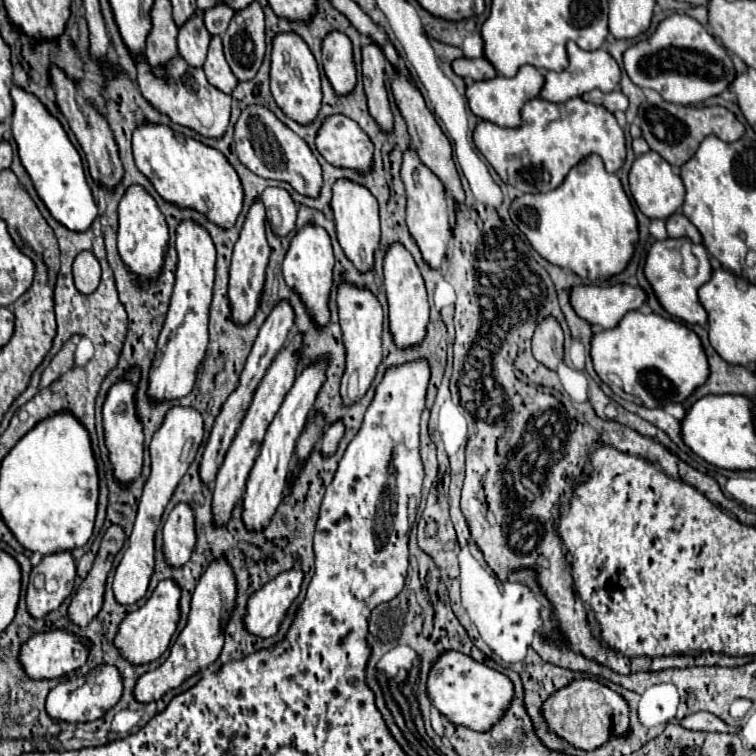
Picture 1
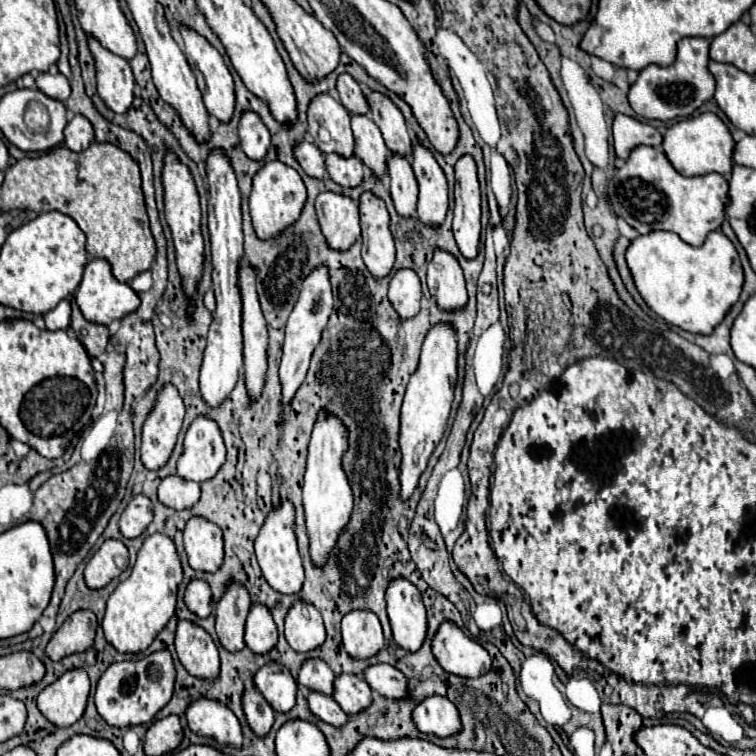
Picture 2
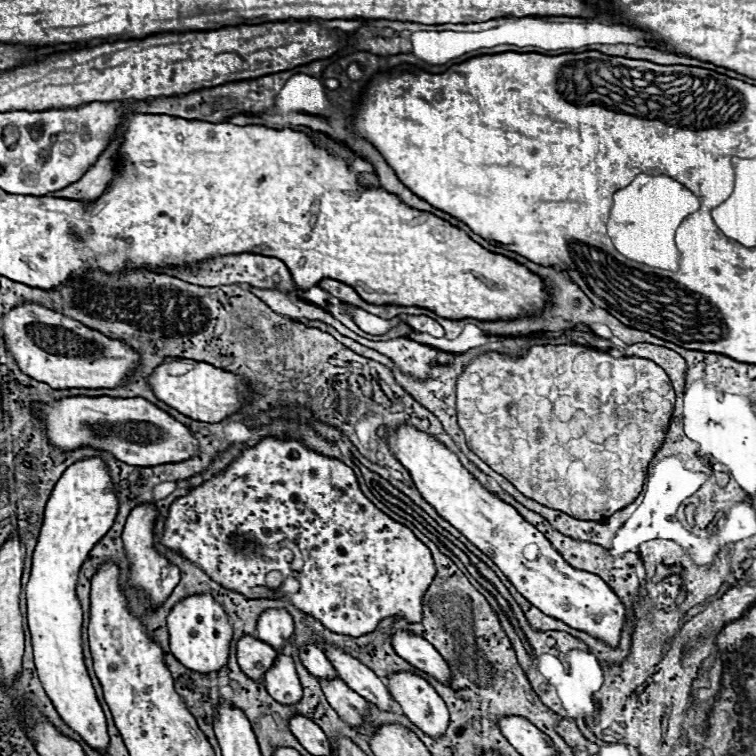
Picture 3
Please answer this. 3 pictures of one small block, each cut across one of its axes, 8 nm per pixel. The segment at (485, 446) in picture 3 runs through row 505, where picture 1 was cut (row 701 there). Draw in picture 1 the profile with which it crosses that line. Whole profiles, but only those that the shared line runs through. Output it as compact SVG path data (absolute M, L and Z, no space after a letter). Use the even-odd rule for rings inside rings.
M576 678L568 686L556 690L542 702L542 716L548 730L570 742L574 748L590 752L604 746L610 738L628 738L630 734L630 706L608 686L592 678Z

